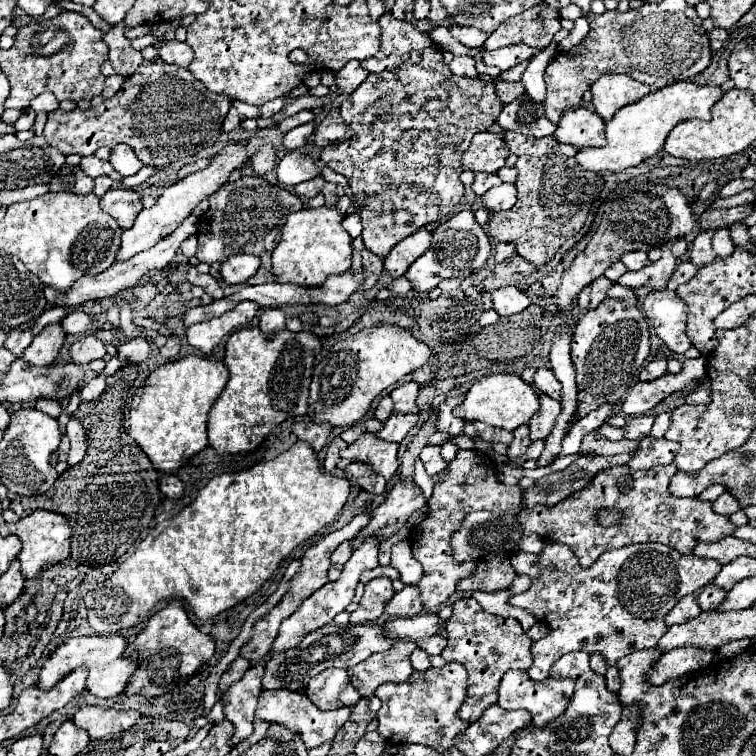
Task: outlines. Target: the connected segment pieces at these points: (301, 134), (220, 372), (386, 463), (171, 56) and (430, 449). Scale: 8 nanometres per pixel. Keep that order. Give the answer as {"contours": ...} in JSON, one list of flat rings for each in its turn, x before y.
{"contours":[[[314,122,306,124,306,126,298,126,298,128,290,130,290,132,286,132,284,138,282,138,282,148,284,150,302,148,308,142,308,138,312,136,312,132,314,132]],[[182,356,180,360,166,362,158,366,144,382,144,386,136,392,134,404,130,410,130,436,140,444,140,448,146,452,146,456,152,460,154,468,166,474,176,472,180,466,186,464,186,460,194,454,198,454,202,448,208,446,206,436,206,420,208,410,212,408,214,400,220,396,222,388,228,382,228,368,222,360,216,358,202,358,202,356]],[[362,434,358,440,354,440,348,448,346,448,348,456,352,460,370,464,374,472,382,474,386,480,390,480,398,468,398,444,394,442,384,442,380,440,376,434]],[[168,40,162,44,160,48,160,58,168,64,176,64,176,66,184,66,188,68,188,64,194,58,192,48,186,42,178,42,178,40]],[[424,446,424,450,420,452,420,460,424,462,424,468,430,476,446,468,446,462,440,456,440,446]]]}

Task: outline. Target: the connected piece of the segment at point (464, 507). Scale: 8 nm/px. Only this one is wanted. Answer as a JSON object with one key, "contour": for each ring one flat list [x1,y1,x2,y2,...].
{"contour":[[458,450,456,458,450,462,450,476,434,486,432,498,428,500,428,516,410,534,412,554,424,566,420,588,420,600,424,608,438,608,456,592,456,586,466,576,474,574,476,560,466,560,458,564,450,552,450,536,458,532,462,520,476,510,488,512,514,512,522,504,522,492,516,486,506,486,498,482,492,460,476,454,474,450]]}

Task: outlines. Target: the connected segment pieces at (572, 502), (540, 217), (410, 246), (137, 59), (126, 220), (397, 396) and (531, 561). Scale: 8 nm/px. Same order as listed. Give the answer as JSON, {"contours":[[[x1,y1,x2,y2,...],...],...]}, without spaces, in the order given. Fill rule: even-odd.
{"contours":[[[626,464,598,472,586,488,574,492,566,500,554,506,534,506,518,514,518,526,522,534,538,534,544,542,558,542,570,546,582,568,592,566,596,558,608,550,630,546,636,542,664,542,682,554,690,554,700,542,716,542,734,532,734,524,726,516,712,510,712,502,702,502,698,498,676,498,668,492,670,476,676,472,674,464,632,470],[600,508,618,508,624,512,620,526,598,526,594,512]],[[506,132,504,140,512,154,518,156,516,186,518,200,514,208,506,212,494,212,489,220,489,234,498,240,516,244,518,254,536,254,536,258,524,258,534,266,550,262,562,242,580,232,590,212,592,202,600,194,602,176,582,170,574,154,578,152,570,144,562,144,552,136,534,138,518,132]],[[420,228,418,232,414,232,412,236,406,236,406,240,398,242,390,254,384,260,384,270,392,276,392,278,400,278,406,274,406,270,410,268,410,264,422,256,432,244,432,236,430,230]],[[114,24,108,32,104,32,102,40,110,48,108,58,120,76,130,76,142,64,142,54,130,46,130,40,124,36,124,24]],[[110,188,102,198,100,206,118,222,120,228,130,228,134,224,138,212,142,210,142,200,140,200,138,190,128,190,128,188]],[[404,382,400,384,398,388,394,388,390,392,392,400,394,400,394,410,396,412,404,412,404,414,414,414,418,412,418,406,416,406,416,396,420,392,420,386,416,382]],[[520,552,516,556,512,556,512,566,516,570,516,574,526,574,530,576,532,580,536,580,540,568,538,568,538,558,536,554,528,554,528,552]]]}

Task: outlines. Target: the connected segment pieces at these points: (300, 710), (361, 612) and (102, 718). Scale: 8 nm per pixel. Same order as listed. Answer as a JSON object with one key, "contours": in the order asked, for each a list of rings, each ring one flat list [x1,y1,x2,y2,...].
{"contours":[[[262,690,259,696,256,718,267,722,280,722,286,724,292,732,298,732,304,738,304,744,308,748,314,748,326,740,332,740,338,728,348,720,352,706,338,708,338,710,320,710,310,702,306,694,300,692,290,692,290,690]],[[374,578,364,586,364,596,358,604,358,610,350,614,350,624,368,624,376,622,382,612,386,602,394,596,392,582,388,578]],[[82,706,74,712,72,720,78,728,84,728,90,738,104,738,114,732,124,732,134,726,134,722,140,718,138,712,130,710,114,710,114,708,102,708,102,706]]]}

